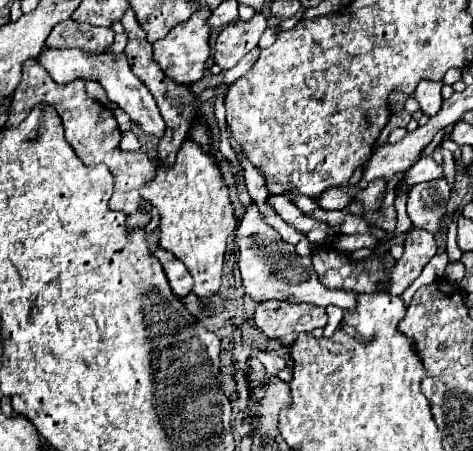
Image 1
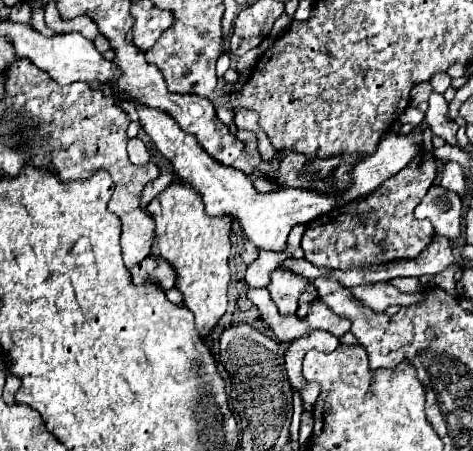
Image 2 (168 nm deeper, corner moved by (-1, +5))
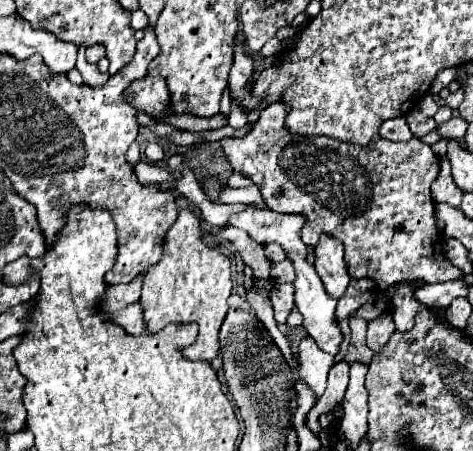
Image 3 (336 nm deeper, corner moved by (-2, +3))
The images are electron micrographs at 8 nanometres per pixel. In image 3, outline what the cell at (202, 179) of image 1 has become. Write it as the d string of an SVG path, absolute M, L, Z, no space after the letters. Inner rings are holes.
M182 208L178 220L166 234L164 258L148 268L144 276L140 304L148 322L148 332L158 332L170 322L196 322L200 326L196 342L184 350L188 360L212 360L218 354L218 330L228 314L228 298L232 292L230 258L220 254L218 248L210 248L204 242L200 218Z

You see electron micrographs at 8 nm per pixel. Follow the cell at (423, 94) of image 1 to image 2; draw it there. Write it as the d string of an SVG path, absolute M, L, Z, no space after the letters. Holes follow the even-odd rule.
M433 92L429 98L429 110L425 112L425 122L431 126L431 130L441 136L447 144L457 146L457 124L447 114L447 102L441 94Z

